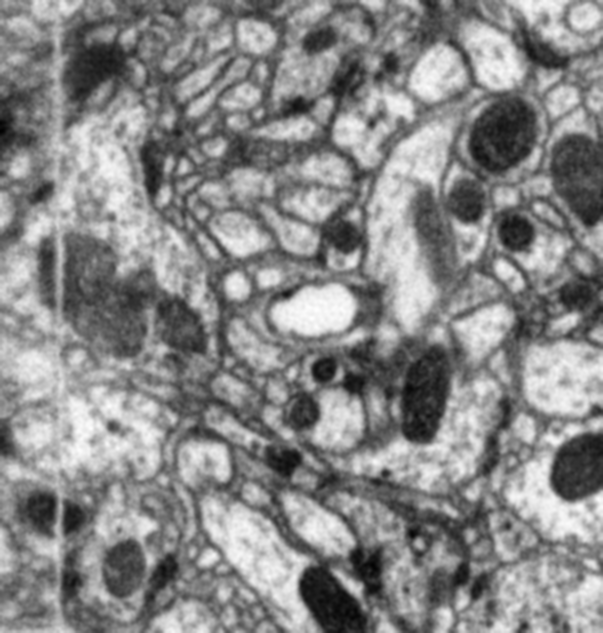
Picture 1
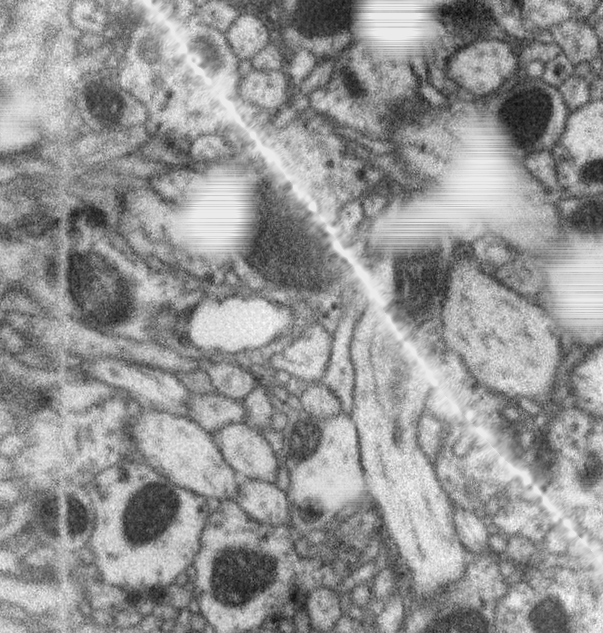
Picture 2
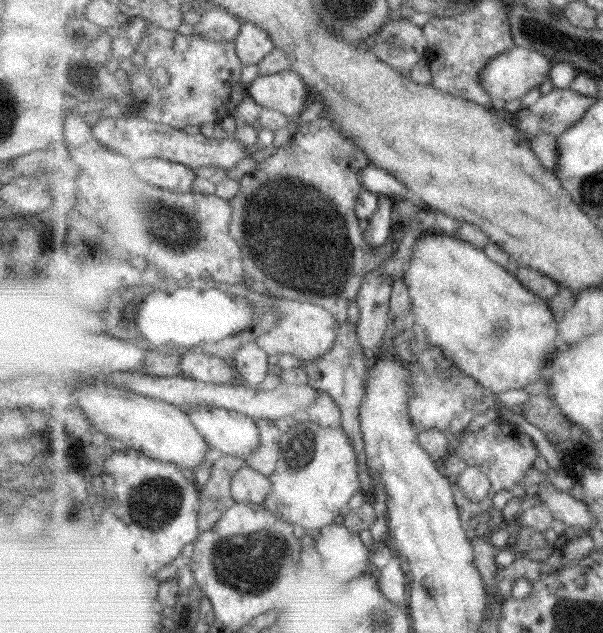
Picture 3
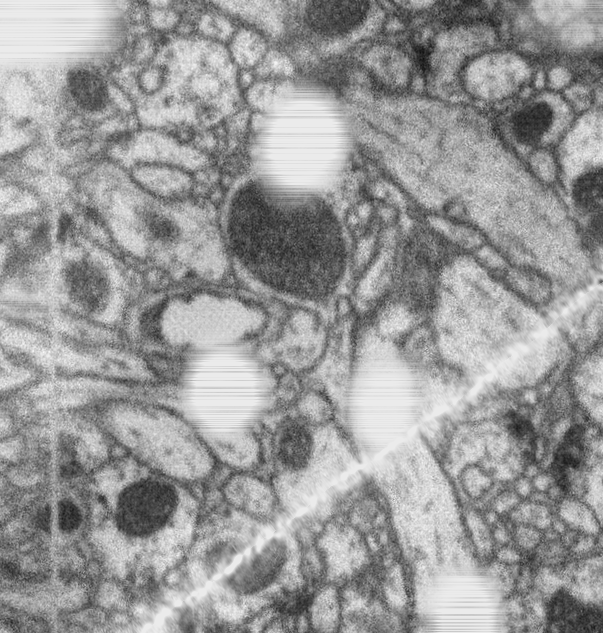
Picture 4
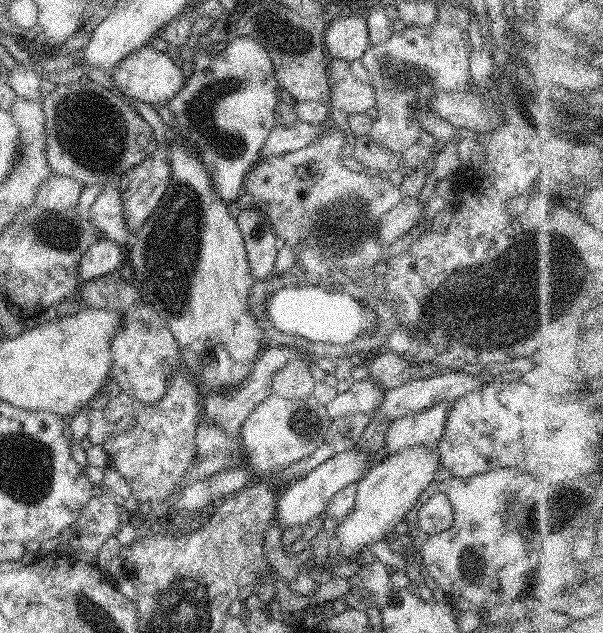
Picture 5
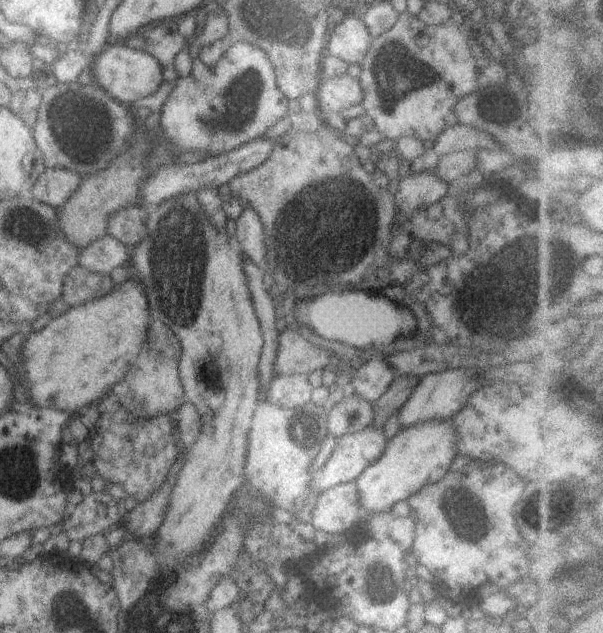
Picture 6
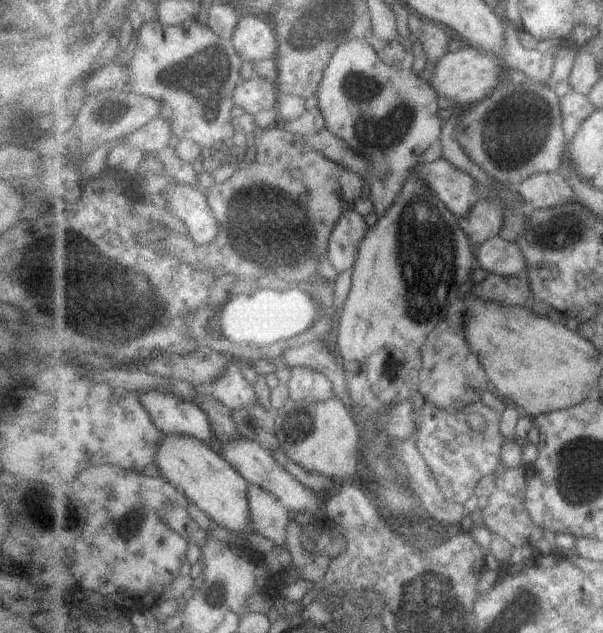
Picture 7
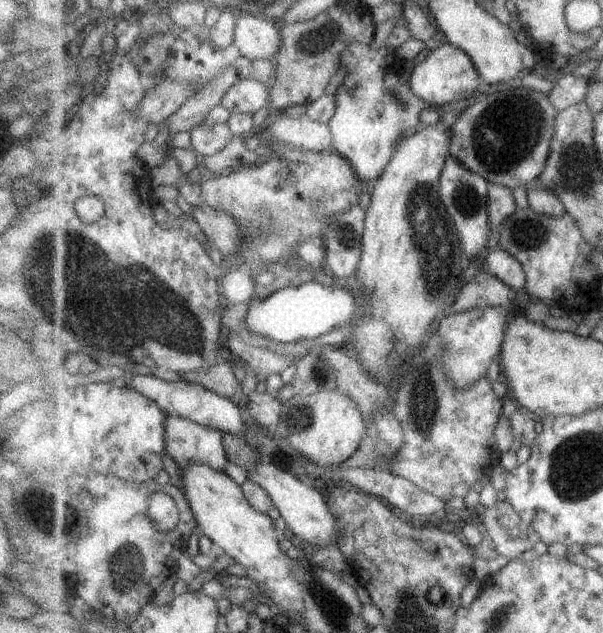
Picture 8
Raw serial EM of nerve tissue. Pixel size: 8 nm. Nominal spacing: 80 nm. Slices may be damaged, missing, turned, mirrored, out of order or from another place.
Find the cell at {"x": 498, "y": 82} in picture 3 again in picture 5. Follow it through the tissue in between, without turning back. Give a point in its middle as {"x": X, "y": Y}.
{"x": 147, "y": 75}

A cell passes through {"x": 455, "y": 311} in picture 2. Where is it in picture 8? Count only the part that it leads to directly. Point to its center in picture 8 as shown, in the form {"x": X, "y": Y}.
{"x": 550, "y": 372}

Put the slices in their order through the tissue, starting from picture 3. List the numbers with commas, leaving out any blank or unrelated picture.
3, 4, 2, 6, 7, 5, 8, 1

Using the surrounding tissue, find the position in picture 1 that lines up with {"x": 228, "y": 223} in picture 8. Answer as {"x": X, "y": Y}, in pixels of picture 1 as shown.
{"x": 228, "y": 223}

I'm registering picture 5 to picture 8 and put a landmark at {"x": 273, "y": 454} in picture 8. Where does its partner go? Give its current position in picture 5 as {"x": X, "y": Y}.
{"x": 329, "y": 454}

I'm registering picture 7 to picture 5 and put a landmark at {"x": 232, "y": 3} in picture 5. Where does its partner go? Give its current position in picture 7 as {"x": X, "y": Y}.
{"x": 370, "y": 3}

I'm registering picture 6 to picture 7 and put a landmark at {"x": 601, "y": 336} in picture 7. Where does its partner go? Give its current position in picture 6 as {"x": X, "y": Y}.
{"x": 1, "y": 336}

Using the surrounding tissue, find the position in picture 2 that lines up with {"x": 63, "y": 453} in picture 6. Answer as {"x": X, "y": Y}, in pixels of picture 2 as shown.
{"x": 533, "y": 449}

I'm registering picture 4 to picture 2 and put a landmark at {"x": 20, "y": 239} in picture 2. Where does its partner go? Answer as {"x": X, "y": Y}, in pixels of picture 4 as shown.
{"x": 10, "y": 237}

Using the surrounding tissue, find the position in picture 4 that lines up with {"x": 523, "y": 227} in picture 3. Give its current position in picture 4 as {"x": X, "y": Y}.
{"x": 518, "y": 231}

